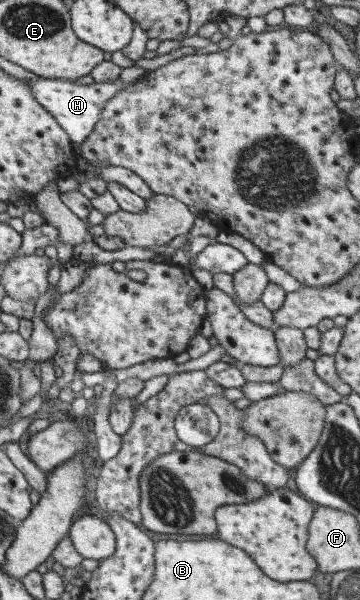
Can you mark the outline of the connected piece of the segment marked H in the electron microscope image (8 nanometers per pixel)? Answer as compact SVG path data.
M23 78L32 89L32 95L39 105L42 105L54 120L58 122L60 128L67 134L69 141L74 144L82 145L88 134L94 130L102 106L110 100L118 92L122 90L125 84L121 79L114 79L113 81L94 82L88 85L76 84L70 80L61 79L44 79L30 80Z

